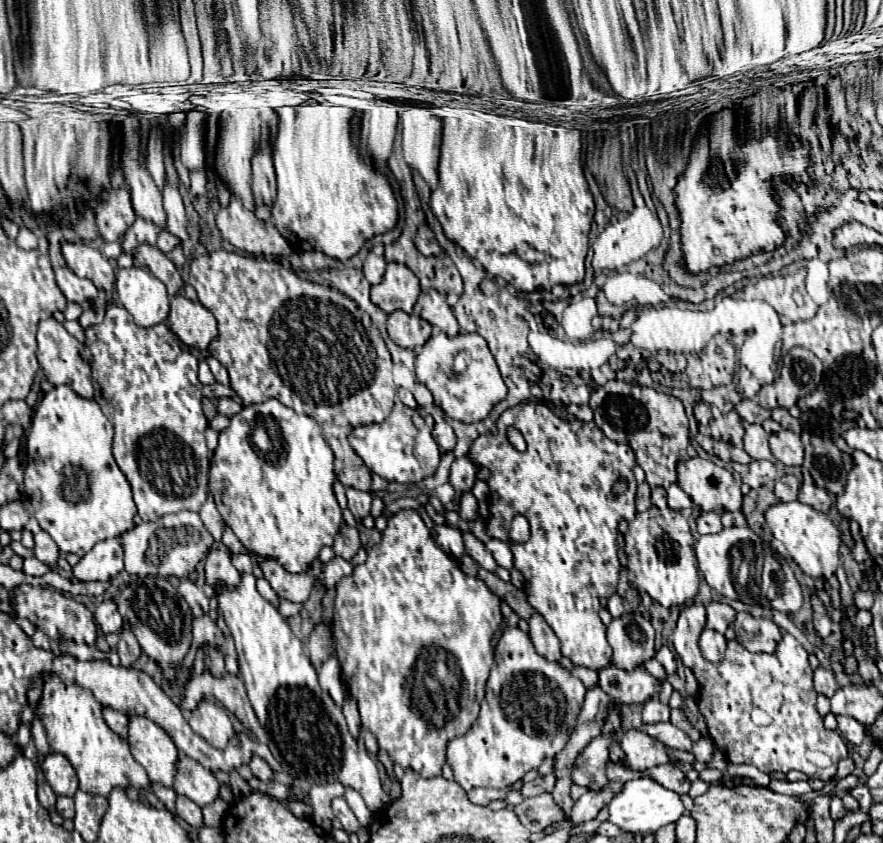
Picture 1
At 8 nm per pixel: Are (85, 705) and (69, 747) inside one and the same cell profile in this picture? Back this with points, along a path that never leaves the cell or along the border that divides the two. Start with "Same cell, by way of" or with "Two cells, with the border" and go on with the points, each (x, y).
Same cell, by way of (81, 726)

